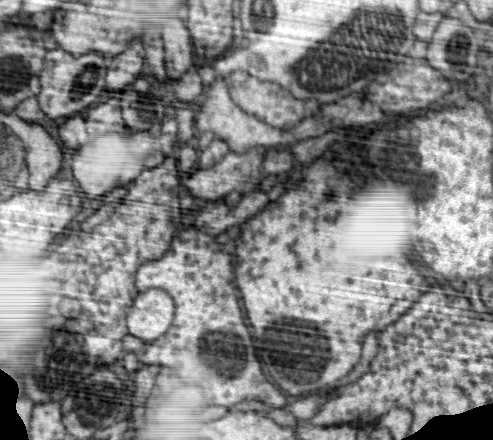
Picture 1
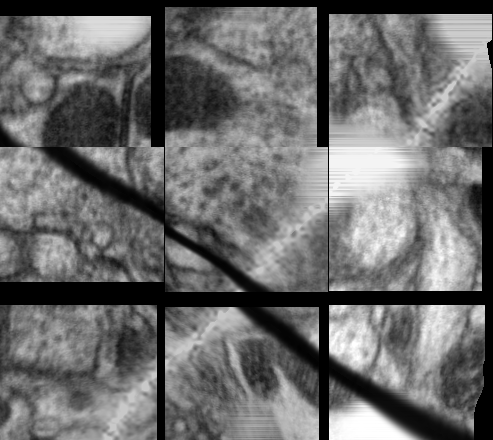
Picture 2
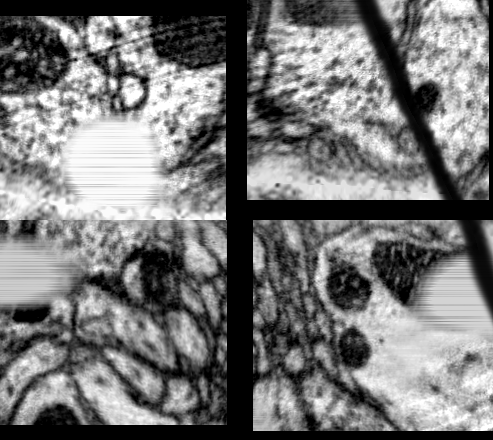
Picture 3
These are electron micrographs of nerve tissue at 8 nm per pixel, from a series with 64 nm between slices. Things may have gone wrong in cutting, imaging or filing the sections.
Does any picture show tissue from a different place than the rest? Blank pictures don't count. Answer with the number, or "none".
none

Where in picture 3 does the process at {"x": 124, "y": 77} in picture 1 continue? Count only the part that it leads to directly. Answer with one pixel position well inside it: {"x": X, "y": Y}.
{"x": 183, "y": 332}

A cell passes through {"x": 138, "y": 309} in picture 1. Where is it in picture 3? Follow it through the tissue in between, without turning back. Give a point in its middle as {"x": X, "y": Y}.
{"x": 132, "y": 90}

